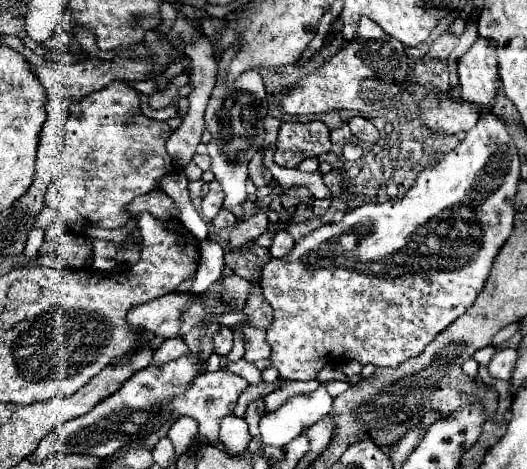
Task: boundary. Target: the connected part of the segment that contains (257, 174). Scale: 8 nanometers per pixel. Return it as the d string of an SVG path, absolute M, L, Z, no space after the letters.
M260 149L254 157L252 157L252 161L250 161L250 179L252 179L252 183L256 185L256 187L264 187L264 185L268 185L268 183L272 183L272 173L268 173L268 169L266 167L262 167L262 155L264 155L264 149Z

